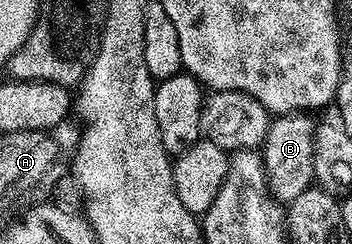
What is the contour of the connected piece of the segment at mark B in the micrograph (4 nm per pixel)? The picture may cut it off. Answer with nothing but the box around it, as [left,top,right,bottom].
[261,112,317,204]

